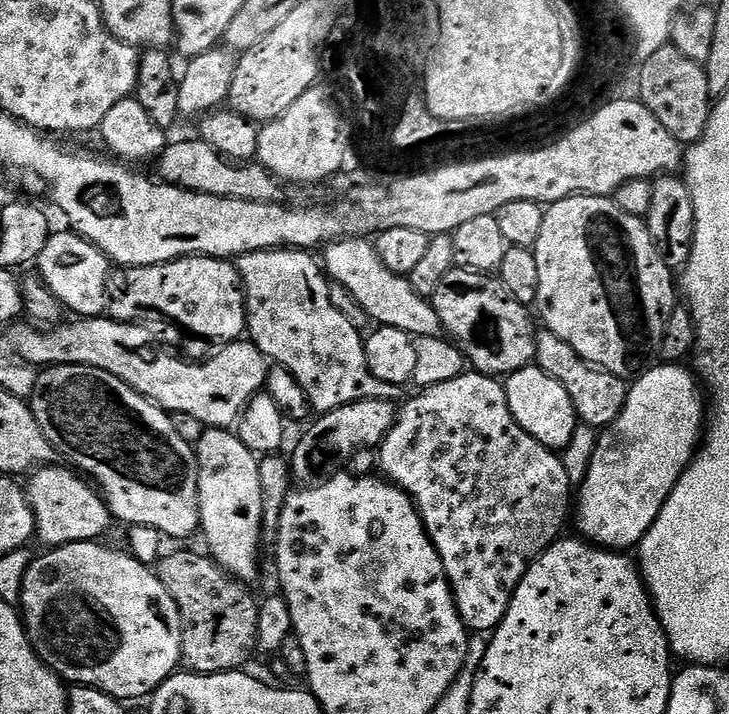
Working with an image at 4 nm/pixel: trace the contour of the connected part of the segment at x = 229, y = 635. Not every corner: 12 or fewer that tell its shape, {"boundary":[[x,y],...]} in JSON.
{"boundary":[[165,553],[183,669],[237,671],[259,603],[211,557]]}

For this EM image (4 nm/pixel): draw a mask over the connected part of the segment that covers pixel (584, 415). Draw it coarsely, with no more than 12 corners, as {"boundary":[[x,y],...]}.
{"boundary":[[537,331],[534,364],[558,378],[576,419],[603,430],[629,381]]}

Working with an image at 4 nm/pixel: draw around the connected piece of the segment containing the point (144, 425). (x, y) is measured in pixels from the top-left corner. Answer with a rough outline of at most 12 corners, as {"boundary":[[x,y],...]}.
{"boundary":[[54,364],[30,407],[119,523],[197,535],[196,453],[94,366]]}

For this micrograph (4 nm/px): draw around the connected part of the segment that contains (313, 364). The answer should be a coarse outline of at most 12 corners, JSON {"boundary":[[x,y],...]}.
{"boundary":[[311,251],[235,261],[246,332],[313,413],[405,399]]}

